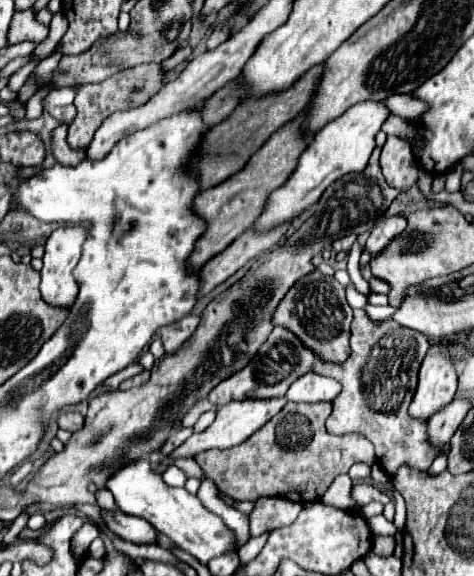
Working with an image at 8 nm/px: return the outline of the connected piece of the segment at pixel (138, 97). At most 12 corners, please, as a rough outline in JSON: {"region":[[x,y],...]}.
{"region":[[162,63],[78,85],[68,145],[86,149],[116,111],[146,103],[164,85]]}

